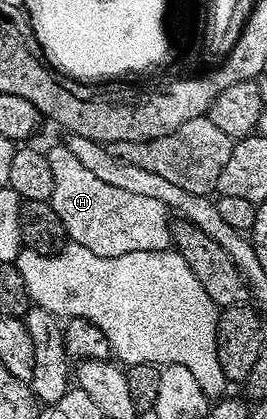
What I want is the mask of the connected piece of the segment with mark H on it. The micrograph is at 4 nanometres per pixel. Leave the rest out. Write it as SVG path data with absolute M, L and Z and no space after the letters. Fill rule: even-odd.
M60 144L47 151L50 172L54 172L54 192L51 196L54 212L62 220L64 233L82 248L90 248L103 258L126 256L126 252L154 252L167 250L173 245L170 209L162 200L153 197L136 196L125 189L116 188L98 180L68 150Z

